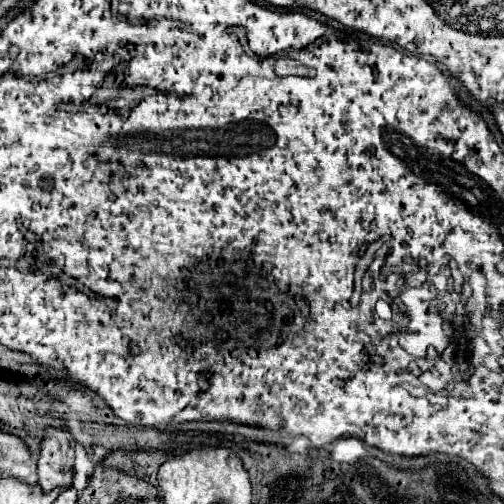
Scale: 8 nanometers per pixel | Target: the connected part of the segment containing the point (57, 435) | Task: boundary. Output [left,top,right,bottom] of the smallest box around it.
[38,428,74,492]

